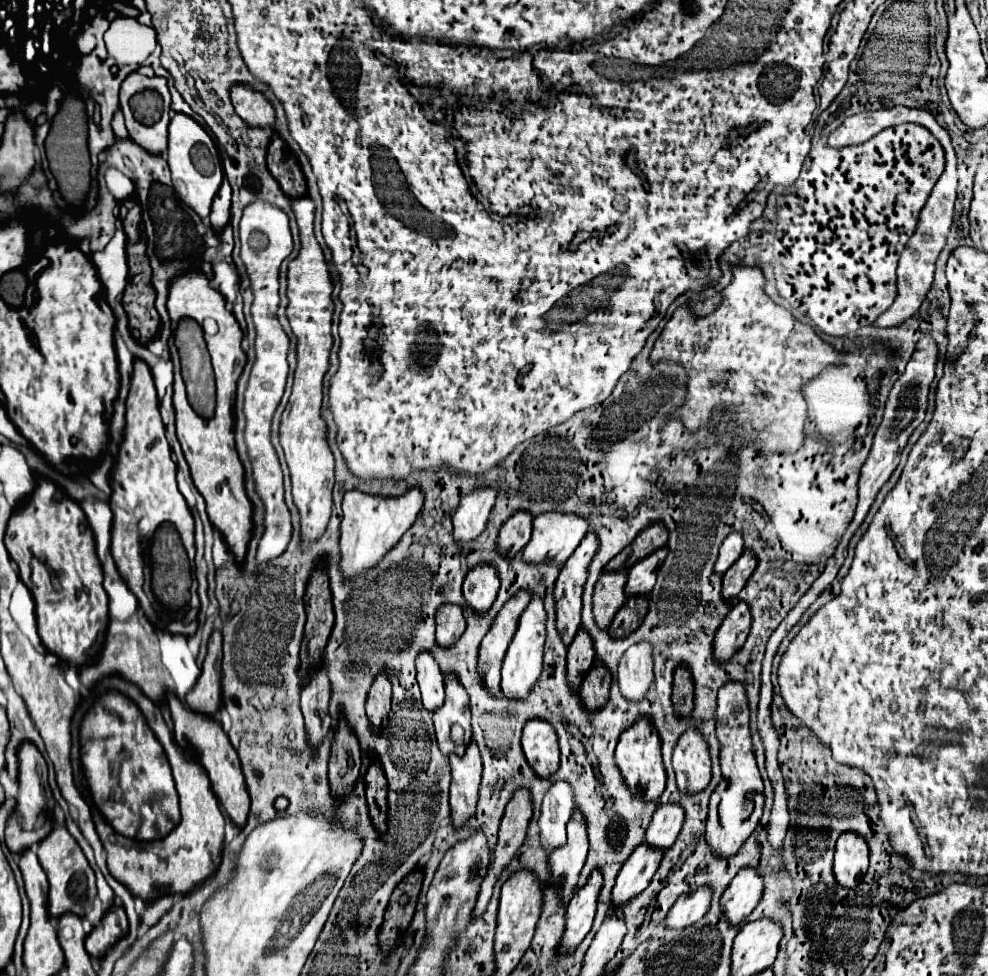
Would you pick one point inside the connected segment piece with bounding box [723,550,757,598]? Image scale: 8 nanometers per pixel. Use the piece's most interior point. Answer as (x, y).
(734, 579)

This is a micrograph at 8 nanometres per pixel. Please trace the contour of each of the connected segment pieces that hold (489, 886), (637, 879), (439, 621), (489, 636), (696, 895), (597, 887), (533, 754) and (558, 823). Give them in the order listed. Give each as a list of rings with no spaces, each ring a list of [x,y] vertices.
[[[519,788],[515,790],[511,802],[507,804],[505,816],[501,820],[501,828],[499,828],[499,842],[497,848],[493,852],[493,860],[489,866],[489,874],[485,876],[483,884],[481,884],[481,892],[479,892],[479,900],[475,906],[475,916],[483,914],[483,910],[487,908],[487,902],[491,898],[493,886],[497,882],[497,876],[501,874],[501,870],[511,862],[511,858],[517,854],[517,850],[521,848],[525,834],[527,834],[527,826],[529,820],[533,816],[533,802],[531,802],[531,794],[527,788]]]
[[[641,842],[637,846],[637,850],[631,852],[631,856],[625,860],[625,864],[617,876],[615,888],[613,888],[615,908],[611,910],[611,914],[617,912],[633,896],[637,896],[639,892],[645,890],[651,876],[659,868],[661,858],[663,858],[663,854],[659,854],[659,850],[649,850],[647,842]]]
[[[455,604],[439,606],[439,614],[435,614],[435,638],[441,646],[451,646],[465,630],[463,608]]]
[[[519,590],[505,606],[499,610],[495,620],[491,622],[491,630],[487,630],[481,648],[479,648],[479,674],[483,678],[483,684],[491,692],[493,698],[499,698],[499,674],[501,664],[507,652],[507,644],[511,642],[519,616],[523,614],[523,608],[527,608],[531,600],[529,590]]]
[[[701,886],[691,894],[681,894],[673,904],[673,908],[669,910],[665,926],[673,930],[683,930],[691,926],[693,922],[697,922],[707,914],[711,906],[711,896],[713,896],[711,886]]]
[[[593,870],[589,874],[587,884],[575,892],[575,898],[571,898],[571,902],[567,906],[567,930],[565,930],[563,942],[559,946],[561,954],[569,954],[571,950],[575,950],[579,946],[579,942],[591,930],[601,888],[603,888],[603,872]]]
[[[541,718],[529,720],[523,728],[521,744],[527,756],[527,762],[541,778],[551,776],[559,768],[557,734],[547,720],[541,720]]]
[[[559,780],[551,784],[543,798],[541,806],[541,842],[547,854],[551,854],[557,846],[563,846],[565,838],[565,826],[573,814],[575,802],[573,802],[573,788],[567,780]]]

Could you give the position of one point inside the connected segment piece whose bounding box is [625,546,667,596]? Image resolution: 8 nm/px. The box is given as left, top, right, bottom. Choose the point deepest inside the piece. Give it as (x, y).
(641, 576)

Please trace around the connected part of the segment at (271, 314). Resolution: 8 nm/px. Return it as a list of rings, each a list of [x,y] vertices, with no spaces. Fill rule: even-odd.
[[[253,200],[243,208],[243,216],[239,222],[239,236],[241,236],[241,258],[247,266],[247,274],[251,278],[251,290],[255,294],[253,302],[253,322],[257,328],[257,360],[251,370],[251,378],[245,390],[245,442],[249,448],[249,460],[253,464],[253,478],[257,494],[265,504],[265,532],[259,540],[257,548],[257,562],[267,562],[283,554],[291,540],[291,514],[283,500],[283,474],[271,444],[271,418],[275,408],[281,402],[285,380],[289,374],[287,352],[289,352],[289,336],[281,328],[277,320],[279,308],[279,266],[291,254],[293,240],[289,232],[289,218],[283,210],[267,200]]]

